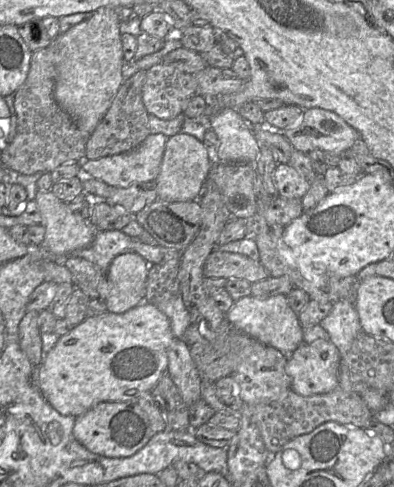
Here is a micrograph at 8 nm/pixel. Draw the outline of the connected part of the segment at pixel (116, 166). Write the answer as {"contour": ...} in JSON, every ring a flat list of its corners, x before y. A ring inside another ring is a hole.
{"contour":[[150,134,137,148,122,154,105,156,96,160,85,159,80,164,81,172,88,177,101,180,111,187,127,188,135,183,156,180,169,137,164,134]]}

